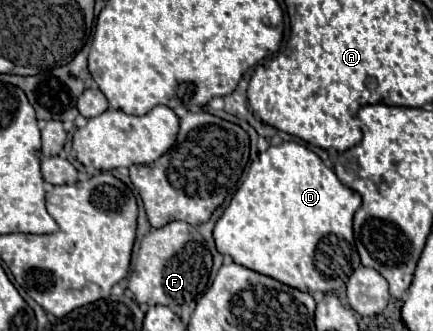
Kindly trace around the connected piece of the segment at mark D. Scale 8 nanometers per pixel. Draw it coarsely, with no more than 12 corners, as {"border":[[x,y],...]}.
{"border":[[287,141],[251,163],[217,251],[305,293],[353,271],[359,195]]}

